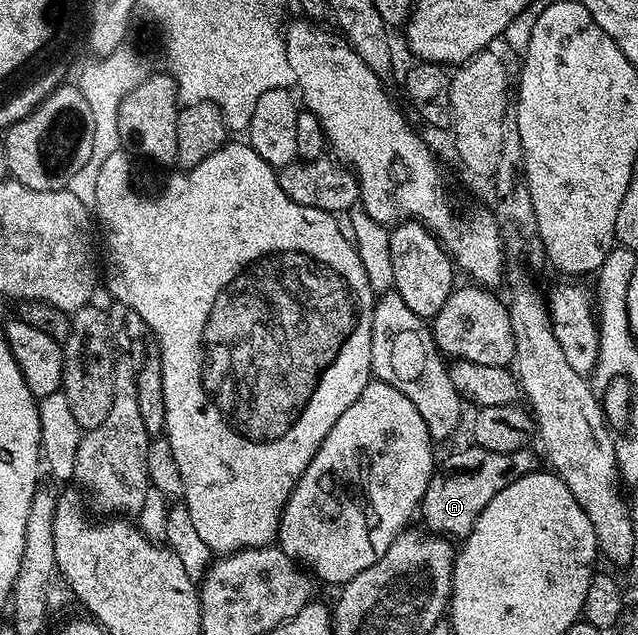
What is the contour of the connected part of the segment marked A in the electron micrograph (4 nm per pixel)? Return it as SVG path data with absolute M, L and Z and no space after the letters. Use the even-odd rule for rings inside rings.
M468 444L468 449L459 449L447 458L442 458L441 467L436 468L429 479L429 487L421 502L422 524L430 532L446 535L448 538L465 539L471 534L471 529L477 523L481 511L509 483L521 479L525 475L536 472L541 465L541 457L524 447L512 453L489 451L480 445Z

